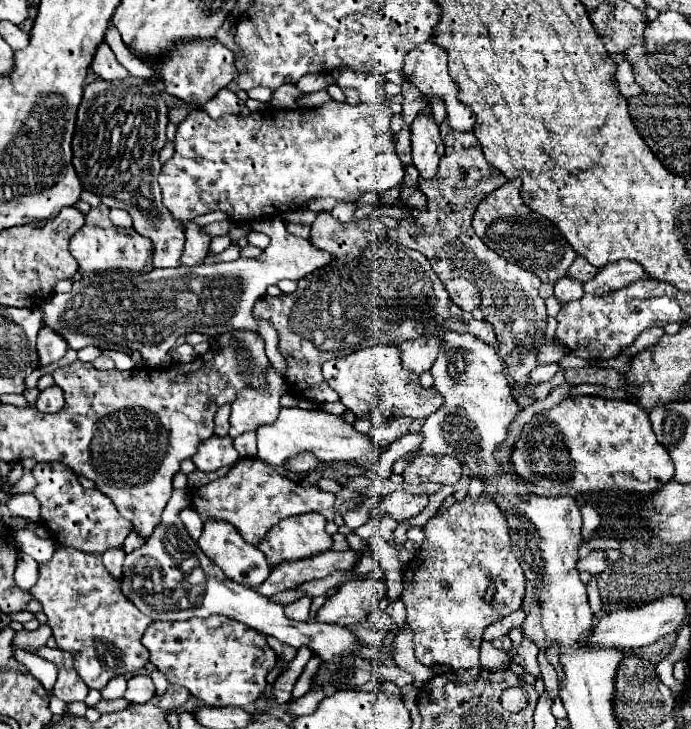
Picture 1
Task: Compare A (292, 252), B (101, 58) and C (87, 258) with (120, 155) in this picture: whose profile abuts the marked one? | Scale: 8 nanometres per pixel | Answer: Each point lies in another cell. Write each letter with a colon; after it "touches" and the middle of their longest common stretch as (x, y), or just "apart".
A: touches (167, 268)
B: touches (111, 80)
C: touches (145, 237)

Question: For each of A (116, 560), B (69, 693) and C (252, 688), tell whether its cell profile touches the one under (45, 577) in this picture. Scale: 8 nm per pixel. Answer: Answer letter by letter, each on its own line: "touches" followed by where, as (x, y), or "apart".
A: touches (108, 570)
B: touches (73, 667)
C: touches (144, 645)

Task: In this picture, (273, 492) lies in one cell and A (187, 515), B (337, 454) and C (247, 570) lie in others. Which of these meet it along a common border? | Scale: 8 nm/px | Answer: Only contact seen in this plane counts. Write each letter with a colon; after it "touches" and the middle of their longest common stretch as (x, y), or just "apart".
A: touches (196, 513)
B: touches (264, 461)
C: touches (233, 528)

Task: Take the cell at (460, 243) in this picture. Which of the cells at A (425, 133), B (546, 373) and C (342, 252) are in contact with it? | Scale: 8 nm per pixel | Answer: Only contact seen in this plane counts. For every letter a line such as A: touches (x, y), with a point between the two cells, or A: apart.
A: touches (440, 156)
B: touches (528, 376)
C: touches (418, 251)

